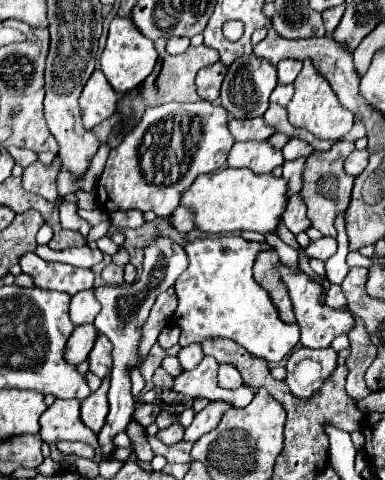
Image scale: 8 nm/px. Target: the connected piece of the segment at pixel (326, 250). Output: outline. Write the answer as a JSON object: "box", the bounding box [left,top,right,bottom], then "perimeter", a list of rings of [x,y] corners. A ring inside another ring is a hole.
{"box":[306,236,336,260],"perimeter":[[[324,236],[306,248],[308,256],[320,258],[320,260],[328,260],[334,252],[336,252],[336,240],[330,236]]]}

